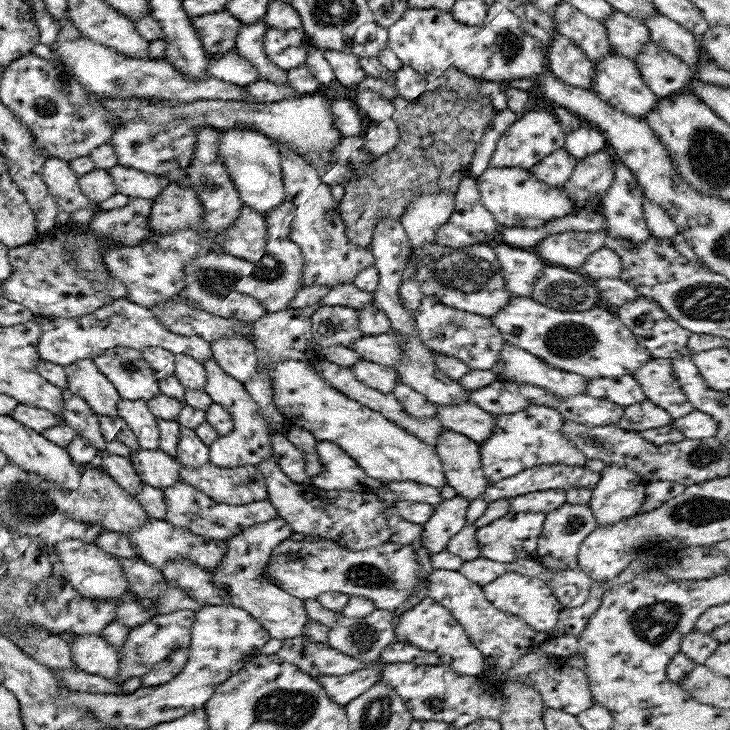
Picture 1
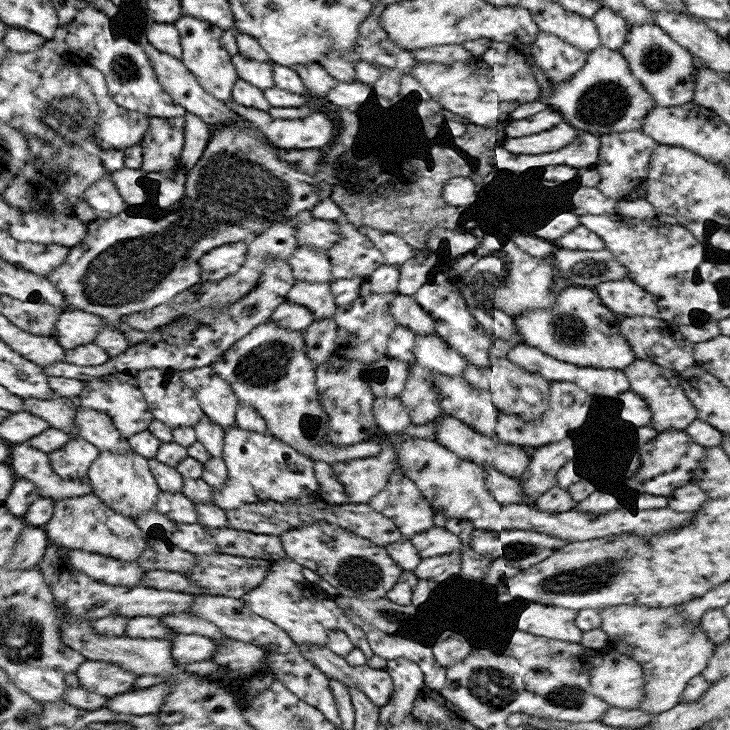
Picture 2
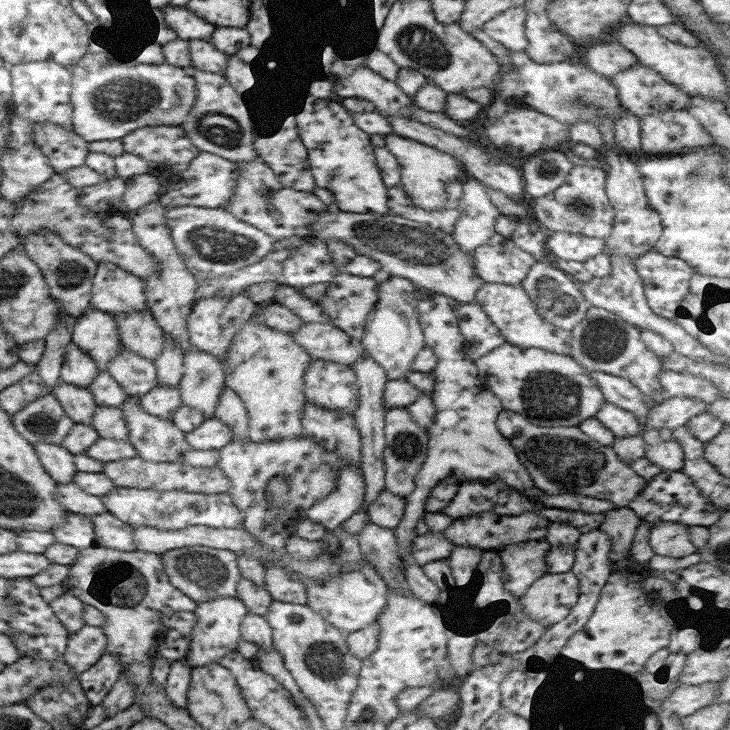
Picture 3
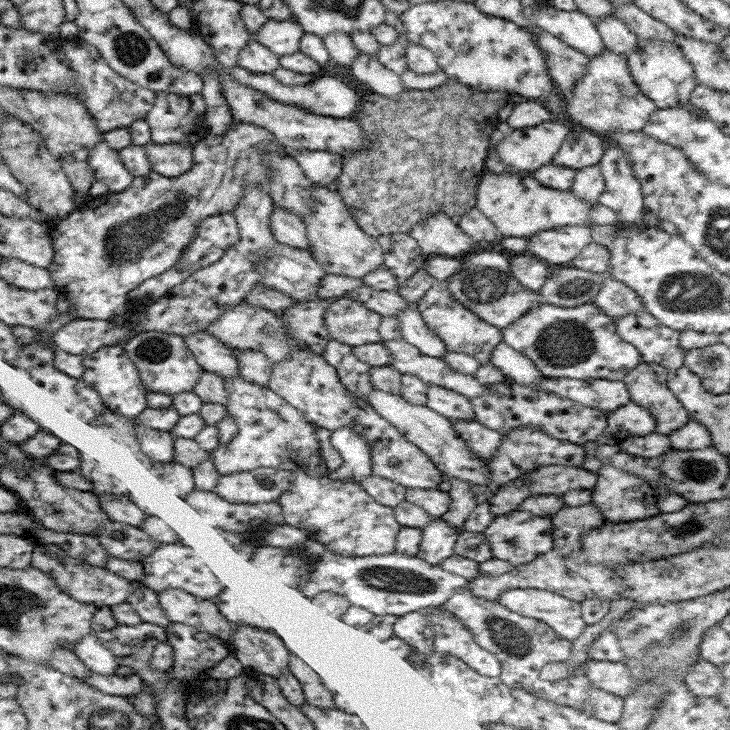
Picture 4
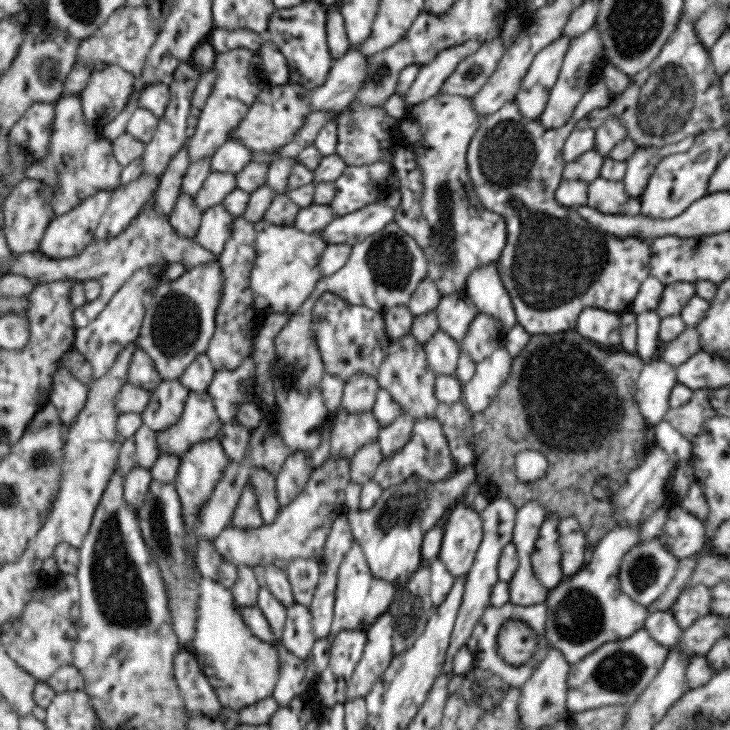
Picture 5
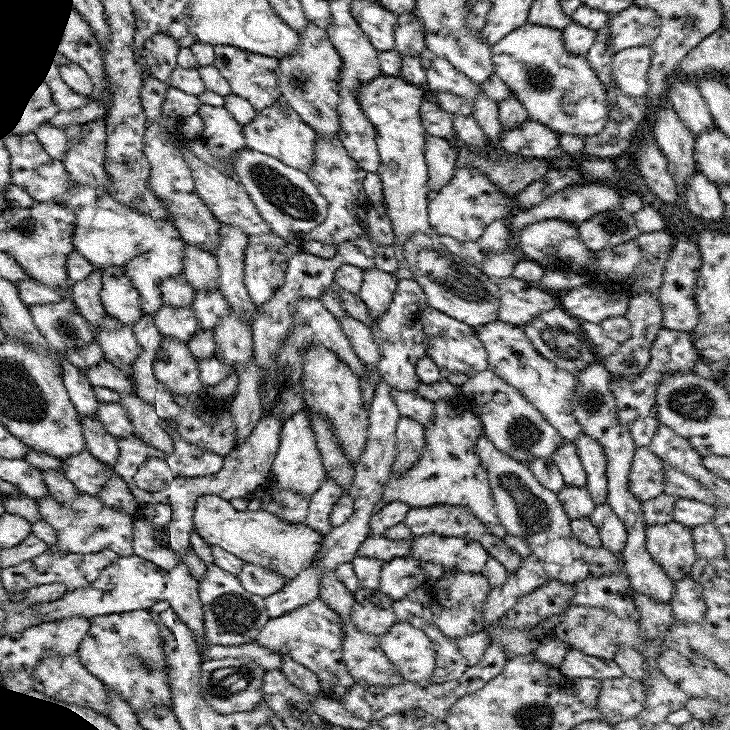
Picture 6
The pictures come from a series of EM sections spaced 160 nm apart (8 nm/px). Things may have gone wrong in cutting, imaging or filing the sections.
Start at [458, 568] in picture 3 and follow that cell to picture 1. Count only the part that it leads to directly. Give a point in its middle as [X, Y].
[512, 538]

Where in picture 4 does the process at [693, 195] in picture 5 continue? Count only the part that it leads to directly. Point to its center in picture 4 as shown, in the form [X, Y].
[104, 22]

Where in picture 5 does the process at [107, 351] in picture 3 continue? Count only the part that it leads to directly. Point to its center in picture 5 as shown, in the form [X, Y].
[358, 188]

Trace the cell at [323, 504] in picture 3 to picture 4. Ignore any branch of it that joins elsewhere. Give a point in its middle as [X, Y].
[356, 454]

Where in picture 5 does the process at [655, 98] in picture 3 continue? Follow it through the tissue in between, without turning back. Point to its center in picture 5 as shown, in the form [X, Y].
[661, 627]

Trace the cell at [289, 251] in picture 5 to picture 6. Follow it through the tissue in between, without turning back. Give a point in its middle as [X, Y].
[234, 241]

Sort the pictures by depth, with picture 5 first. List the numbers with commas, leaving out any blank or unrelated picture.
5, 2, 4, 1, 6, 3

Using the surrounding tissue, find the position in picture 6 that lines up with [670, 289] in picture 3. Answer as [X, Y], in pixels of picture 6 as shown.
[673, 376]

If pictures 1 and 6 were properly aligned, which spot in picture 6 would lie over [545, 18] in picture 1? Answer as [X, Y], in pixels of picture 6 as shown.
[634, 87]

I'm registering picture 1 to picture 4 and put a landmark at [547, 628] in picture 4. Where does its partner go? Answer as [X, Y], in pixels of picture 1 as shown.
[532, 620]

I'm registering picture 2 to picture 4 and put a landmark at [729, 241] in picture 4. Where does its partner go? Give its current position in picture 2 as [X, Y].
[729, 238]

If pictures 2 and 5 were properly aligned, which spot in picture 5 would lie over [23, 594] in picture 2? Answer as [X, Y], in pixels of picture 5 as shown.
[196, 17]

